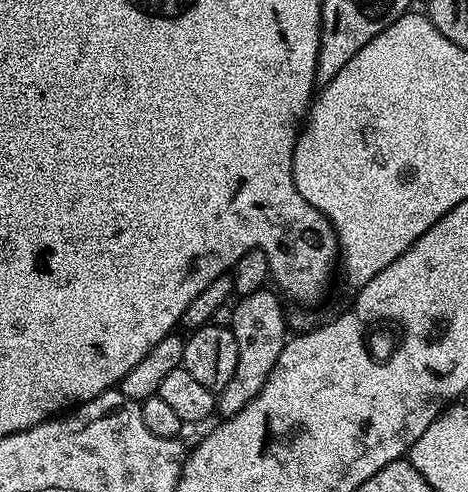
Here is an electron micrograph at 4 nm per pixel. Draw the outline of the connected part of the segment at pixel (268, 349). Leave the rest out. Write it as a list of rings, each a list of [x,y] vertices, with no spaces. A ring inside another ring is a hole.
[[[264,287],[234,302],[230,329],[237,339],[237,368],[229,378],[229,383],[225,383],[225,387],[217,393],[217,409],[223,417],[232,417],[241,411],[241,407],[245,407],[245,403],[249,403],[249,399],[259,394],[261,387],[265,387],[265,379],[269,379],[269,371],[273,371],[277,358],[289,340],[287,317],[283,314],[283,305],[279,300],[280,294],[274,288]]]

